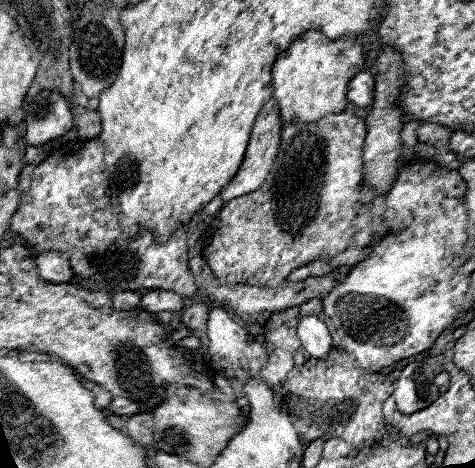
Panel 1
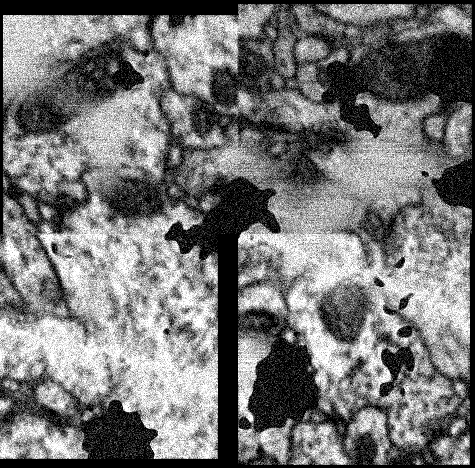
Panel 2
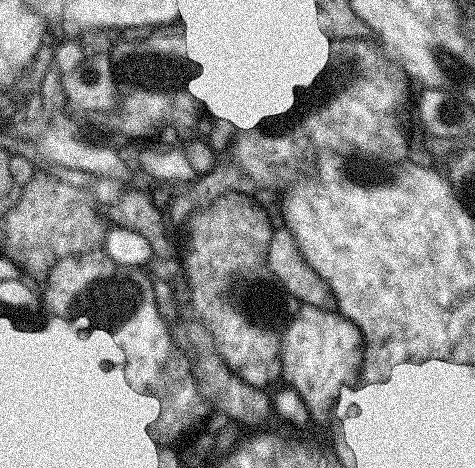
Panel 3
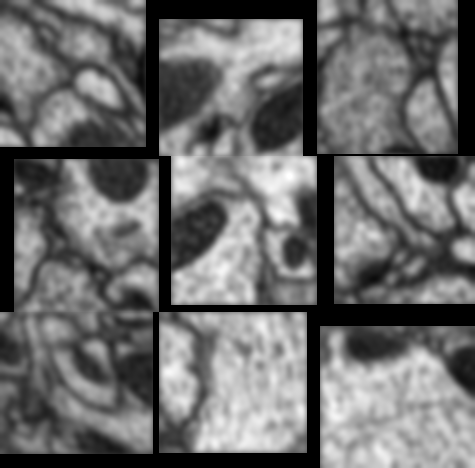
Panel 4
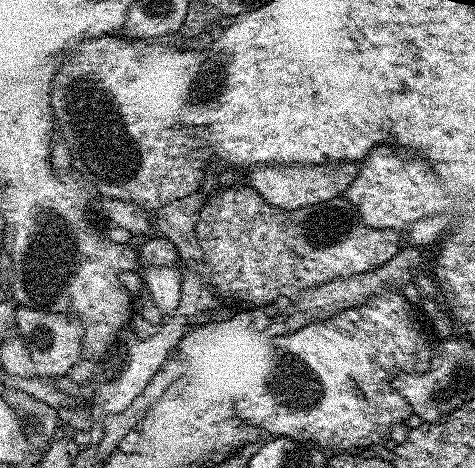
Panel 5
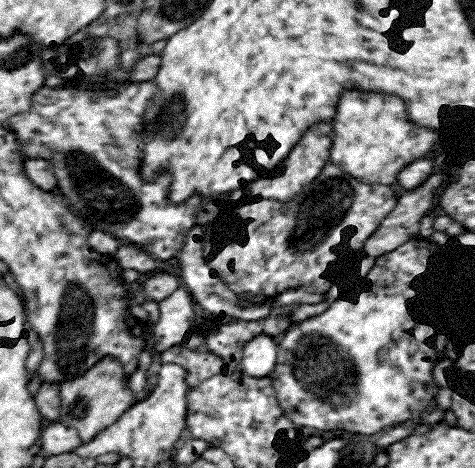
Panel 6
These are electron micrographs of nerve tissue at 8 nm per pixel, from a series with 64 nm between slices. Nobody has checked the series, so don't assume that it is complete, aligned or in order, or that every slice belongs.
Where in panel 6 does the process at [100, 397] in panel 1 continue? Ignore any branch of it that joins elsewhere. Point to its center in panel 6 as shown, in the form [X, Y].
[34, 360]

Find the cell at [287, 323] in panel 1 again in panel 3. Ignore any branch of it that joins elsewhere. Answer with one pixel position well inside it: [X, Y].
[139, 212]

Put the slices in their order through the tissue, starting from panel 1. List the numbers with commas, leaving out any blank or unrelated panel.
1, 6, 3, 5, 4, 2

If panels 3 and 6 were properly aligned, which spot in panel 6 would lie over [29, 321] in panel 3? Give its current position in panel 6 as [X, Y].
[353, 448]

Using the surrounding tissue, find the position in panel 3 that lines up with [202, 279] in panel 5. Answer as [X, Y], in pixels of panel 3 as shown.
[194, 199]

